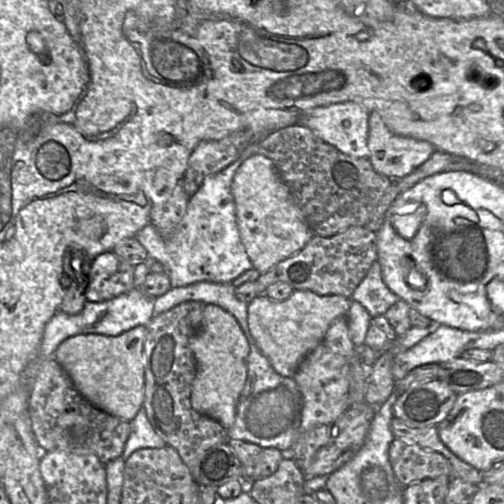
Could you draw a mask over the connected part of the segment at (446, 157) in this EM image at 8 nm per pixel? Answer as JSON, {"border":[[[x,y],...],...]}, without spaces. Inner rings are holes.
{"border":[[[435,150],[435,152],[424,163],[407,176],[398,180],[397,187],[399,194],[408,190],[424,178],[437,173],[466,171],[475,174],[476,168],[479,164],[481,163],[472,161],[465,157]]]}

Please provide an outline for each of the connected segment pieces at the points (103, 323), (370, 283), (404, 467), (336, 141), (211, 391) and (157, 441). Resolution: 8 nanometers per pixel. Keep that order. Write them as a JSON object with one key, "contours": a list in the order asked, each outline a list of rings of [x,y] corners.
{"contours":[[[[134,288],[110,300],[102,302],[86,301],[82,311],[75,315],[58,311],[45,326],[38,356],[35,358],[35,361],[44,361],[48,357],[53,357],[58,345],[65,339],[75,335],[101,334],[117,336],[133,327],[139,325],[147,326],[153,318],[155,299],[154,297],[145,295],[140,289]]],[[[375,261],[350,299],[359,302],[373,318],[384,315],[400,297],[386,286],[382,279],[380,263]]],[[[399,438],[390,444],[389,462],[403,487],[425,479],[451,476],[449,462],[442,454]]],[[[354,102],[335,103],[308,111],[300,122],[317,137],[334,146],[340,152],[355,158],[369,158],[369,113]]],[[[208,304],[203,309],[200,330],[189,344],[197,365],[190,396],[191,406],[228,429],[235,421],[237,402],[247,377],[248,340],[232,314],[217,305]]],[[[143,407],[129,423],[130,434],[121,456],[124,461],[126,461],[130,455],[138,449],[162,448],[167,446],[164,440],[153,429]]]]}

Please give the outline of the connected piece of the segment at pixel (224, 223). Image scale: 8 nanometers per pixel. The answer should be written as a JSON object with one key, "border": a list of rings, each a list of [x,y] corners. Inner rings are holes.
{"border":[[[244,151],[223,170],[206,176],[197,192],[190,197],[186,212],[170,238],[163,238],[151,223],[135,235],[135,238],[146,249],[148,257],[162,264],[163,272],[169,276],[172,288],[184,287],[201,281],[231,283],[237,287],[246,281],[256,280],[258,272],[253,268],[241,241],[236,221],[234,198],[231,192],[233,176],[243,161]]]}

